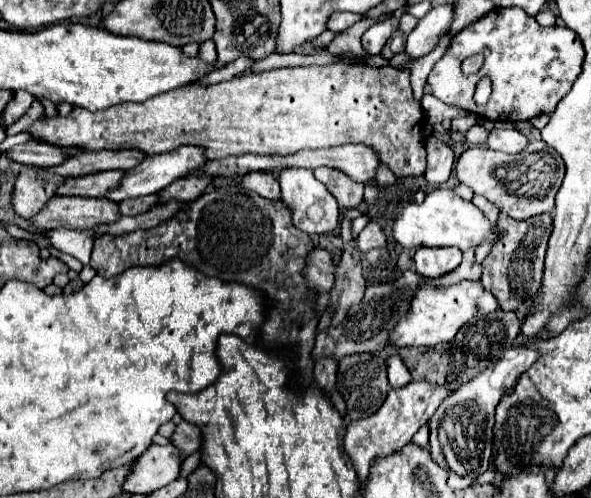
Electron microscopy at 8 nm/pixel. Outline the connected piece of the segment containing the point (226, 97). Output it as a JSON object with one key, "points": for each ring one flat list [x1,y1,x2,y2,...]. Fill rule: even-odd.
{"points":[[338,62,338,64,330,64,330,66,300,66,300,68,276,68,276,70,268,70,268,72,260,72,260,74,248,74,244,78,234,78,230,82,220,82,214,86,184,86,184,88,176,88,176,92,164,92,164,96,154,96,152,100,146,100,144,104,118,104,116,108,108,108,104,112,88,112,86,108,74,108,68,116,56,116,56,118,40,118,36,120,28,132,32,132,36,138,46,140,50,144,58,144,58,146,78,146,84,150,122,150,122,148,136,148,142,150,146,154,162,154,162,152,172,152,182,144,196,144,196,146,204,146,206,148,206,156,210,160,214,158,228,158,228,156,240,156,240,154,280,154,280,156,288,156,292,152,298,152,300,148,334,148,334,146,344,146,344,144,368,144,372,146,380,160,396,174,396,176,418,176,424,172,426,168,426,148,424,148,424,112,420,102,414,98,412,94,412,86,410,86,410,70,408,68,392,68,392,66,368,66,368,64,346,64,346,62]]}

